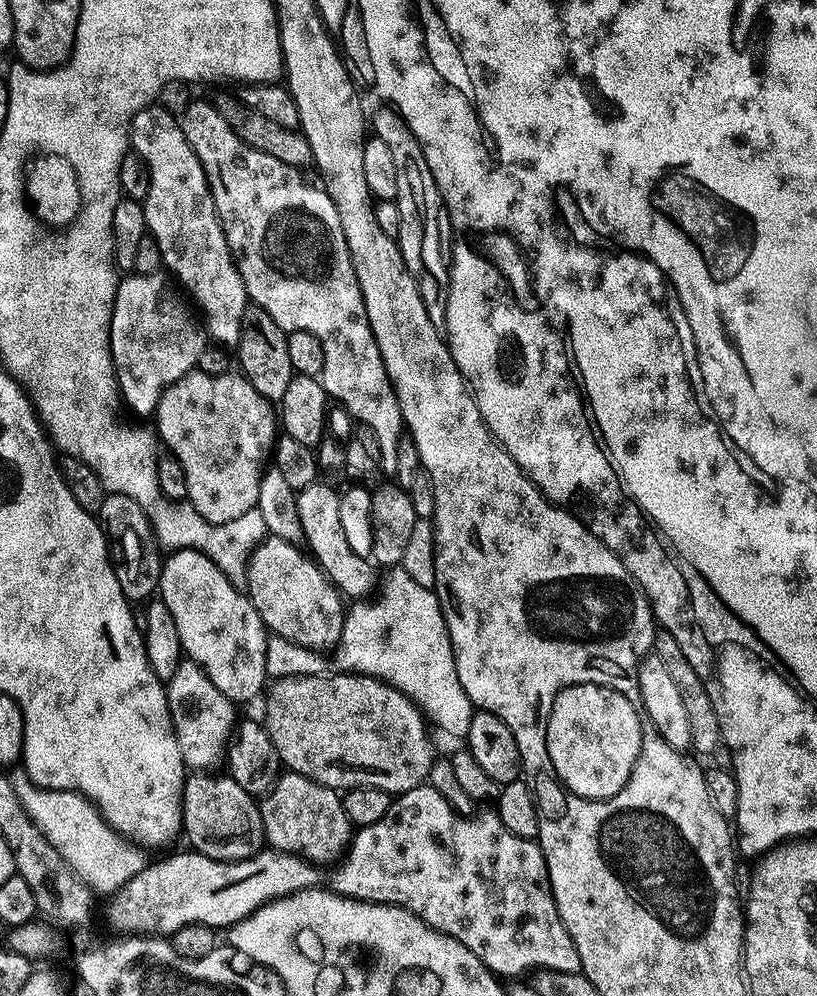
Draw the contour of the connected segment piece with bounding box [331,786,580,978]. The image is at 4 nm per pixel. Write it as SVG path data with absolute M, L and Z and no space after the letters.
M421 786L412 788L409 792L399 793L393 799L390 810L386 810L386 814L381 820L359 829L353 835L346 857L339 865L341 868L332 876L331 887L341 896L351 896L355 900L367 900L374 904L396 904L400 908L405 908L407 912L414 913L418 919L426 921L428 925L436 928L442 934L462 942L462 946L469 948L497 977L516 976L519 972L526 971L525 973L527 973L529 970L538 968L550 968L559 972L579 972L578 950L558 914L556 899L552 896L552 883L548 877L546 858L539 843L536 840L527 840L521 836L510 834L510 830L506 830L500 819L492 814L489 814L481 824L476 820L468 820L472 818L453 809L439 787L437 789L428 787Z

